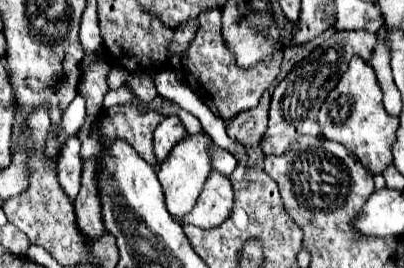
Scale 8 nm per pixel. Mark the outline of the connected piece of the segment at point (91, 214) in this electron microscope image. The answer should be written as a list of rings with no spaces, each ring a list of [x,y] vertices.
[[[86,161],[82,165],[82,189],[74,201],[78,225],[88,235],[88,239],[100,239],[106,231],[100,215],[100,199],[96,189],[96,165],[94,161]]]

